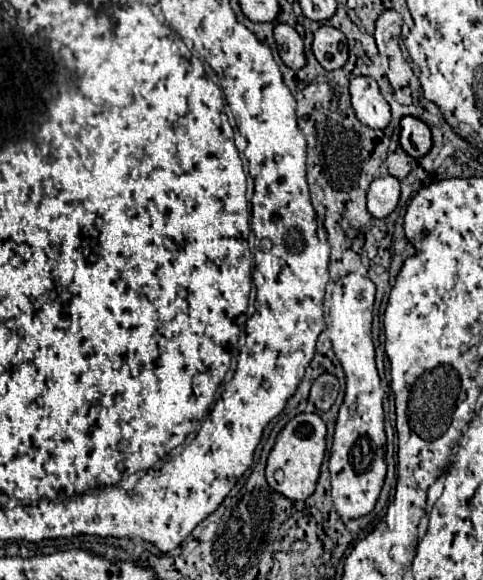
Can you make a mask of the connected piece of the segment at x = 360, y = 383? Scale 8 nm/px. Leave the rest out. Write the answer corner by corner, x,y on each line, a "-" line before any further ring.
350,273
334,283
330,297
330,341
346,375
346,395
336,419
328,469
332,477
334,509
340,517
348,519
368,515
374,509
386,477
386,435
382,409
384,391
380,387
380,377
374,365
374,343
370,337
374,295
376,287
370,279
358,273

